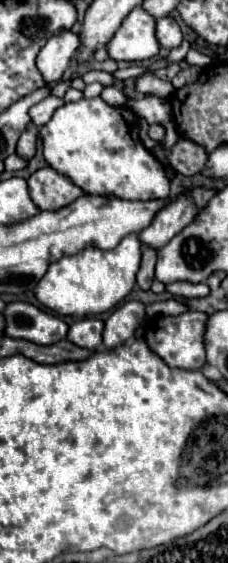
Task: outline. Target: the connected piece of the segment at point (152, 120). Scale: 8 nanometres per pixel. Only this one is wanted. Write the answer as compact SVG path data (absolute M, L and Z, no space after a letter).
M147 94L141 100L127 100L127 106L131 110L135 110L143 120L147 120L149 124L163 124L167 134L165 134L165 144L173 146L175 144L175 136L177 136L177 126L173 122L171 116L171 106L165 98Z

